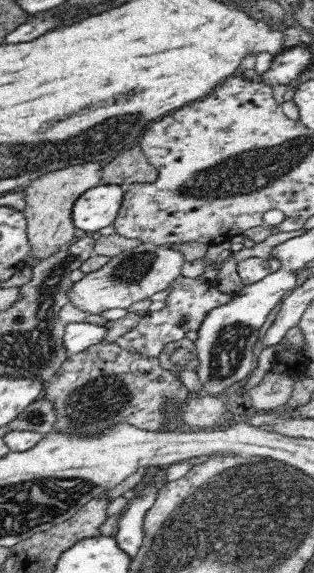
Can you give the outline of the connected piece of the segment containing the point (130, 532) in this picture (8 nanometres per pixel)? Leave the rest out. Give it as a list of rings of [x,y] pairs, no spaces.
[[[151,481],[138,484],[135,497],[129,503],[119,516],[118,531],[116,533],[117,541],[121,550],[133,557],[139,552],[144,537],[143,522],[145,514],[157,496],[158,489]]]

